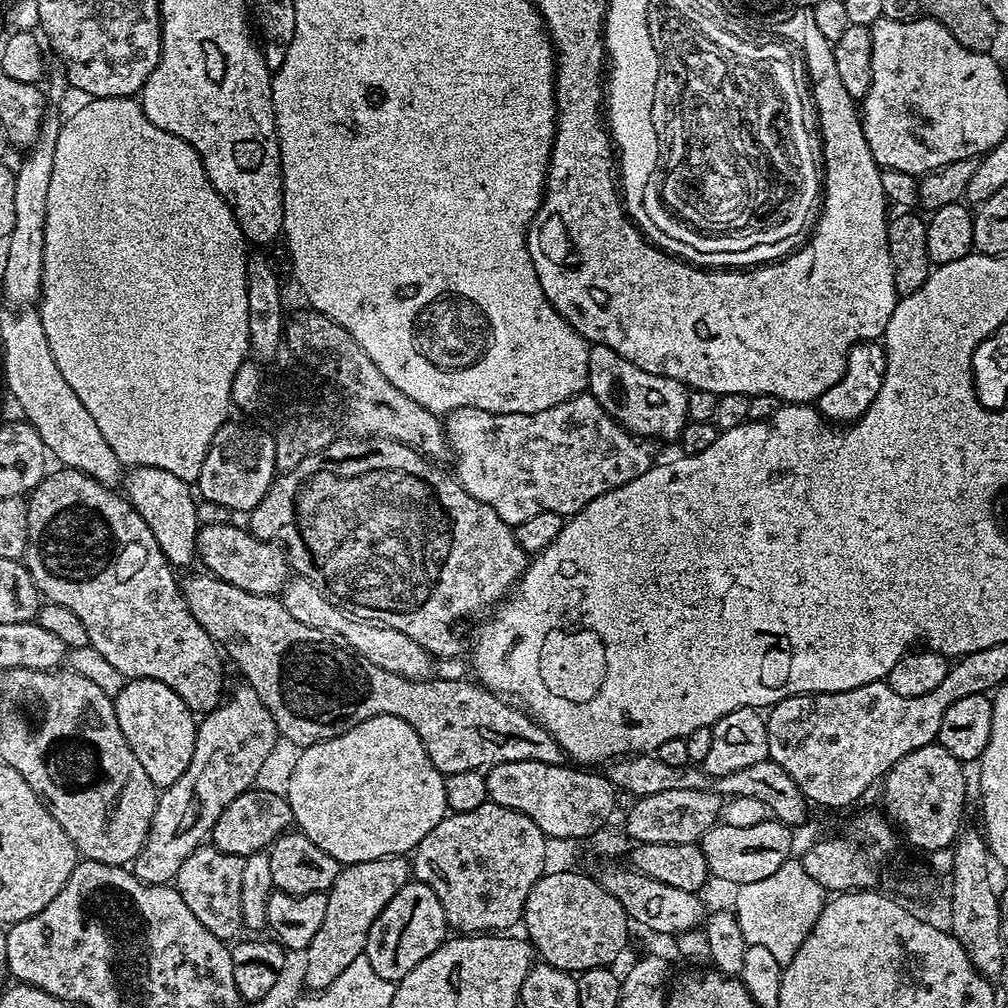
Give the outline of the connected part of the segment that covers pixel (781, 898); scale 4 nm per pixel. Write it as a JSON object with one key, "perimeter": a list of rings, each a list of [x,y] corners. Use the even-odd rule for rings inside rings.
{"perimeter":[[[796,858],[788,860],[761,881],[739,885],[735,892],[734,911],[744,940],[748,944],[765,947],[782,965],[793,960],[826,903],[825,889],[810,877],[803,863]]]}

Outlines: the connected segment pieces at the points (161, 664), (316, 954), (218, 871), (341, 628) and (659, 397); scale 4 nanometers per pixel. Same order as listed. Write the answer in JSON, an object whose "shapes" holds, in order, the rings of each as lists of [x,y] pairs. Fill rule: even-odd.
{"shapes":[[[[60,466],[57,469],[57,472],[49,471],[41,483],[31,491],[26,500],[28,505],[26,565],[41,597],[49,604],[66,606],[66,610],[78,614],[82,626],[86,626],[90,647],[98,650],[98,654],[102,654],[102,658],[106,658],[106,662],[110,662],[110,666],[114,666],[114,670],[121,672],[125,678],[162,682],[166,686],[170,686],[170,690],[174,690],[174,694],[178,694],[178,698],[182,698],[182,702],[186,702],[186,706],[192,709],[193,713],[207,714],[213,712],[221,704],[222,693],[225,691],[224,668],[220,665],[220,656],[222,660],[221,649],[216,641],[210,638],[210,634],[206,634],[206,630],[202,630],[202,626],[194,618],[194,614],[190,614],[190,610],[184,601],[181,581],[178,579],[172,565],[162,554],[154,534],[150,534],[150,526],[146,526],[146,522],[142,522],[142,518],[136,513],[136,509],[119,491],[110,489],[105,484],[97,482],[94,477],[82,474],[73,468]]],[[[394,856],[387,860],[375,860],[374,862],[358,862],[357,864],[346,864],[341,867],[336,883],[328,889],[326,895],[326,918],[322,918],[322,926],[318,926],[318,934],[310,938],[310,946],[304,949],[302,959],[304,959],[304,984],[308,990],[323,990],[354,962],[354,958],[364,955],[366,938],[370,934],[370,926],[386,910],[390,898],[402,890],[402,886],[409,883],[410,864],[404,856]]],[[[201,846],[186,858],[186,862],[182,862],[182,870],[178,870],[174,881],[178,894],[182,894],[182,902],[190,906],[194,918],[198,918],[210,934],[225,942],[235,941],[241,935],[240,928],[245,927],[242,918],[243,865],[243,856],[226,854],[214,846]]],[[[303,578],[289,579],[282,591],[282,599],[286,610],[302,626],[314,626],[314,630],[322,630],[342,638],[355,650],[359,656],[374,662],[374,666],[382,666],[382,670],[390,670],[390,674],[398,674],[402,678],[411,680],[426,680],[433,675],[433,657],[410,634],[402,634],[402,630],[390,630],[390,626],[374,624],[370,620],[359,620],[357,616],[347,612],[345,608],[339,608],[314,582]]],[[[591,345],[588,349],[587,391],[623,428],[637,438],[657,436],[660,440],[675,441],[689,421],[686,402],[689,389],[669,376],[650,374],[634,362],[626,362],[622,354],[610,346]]]]}

